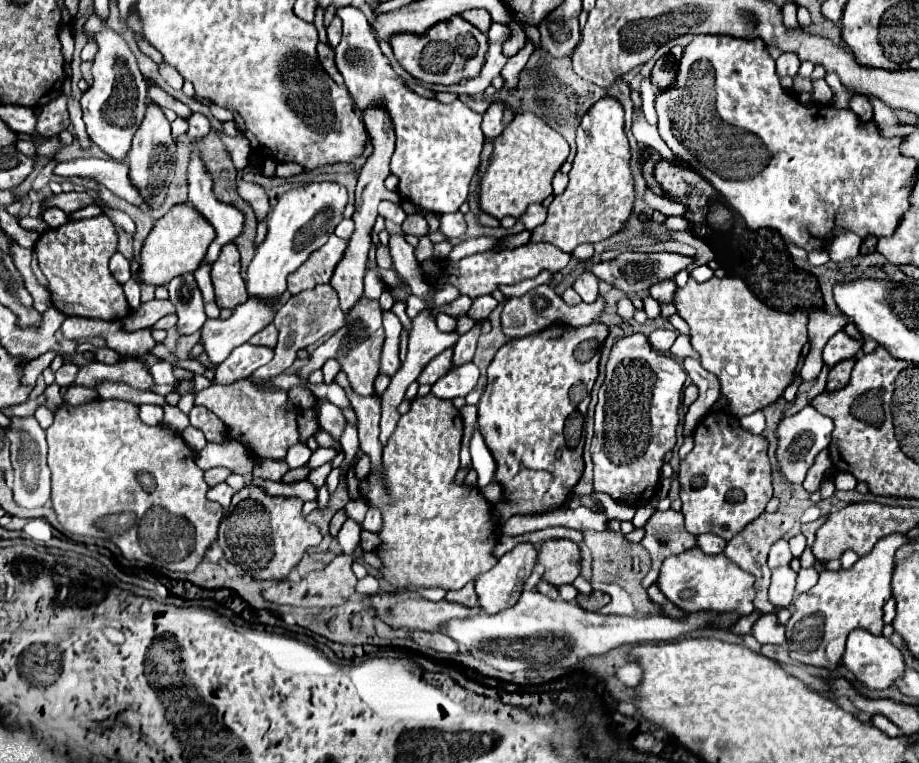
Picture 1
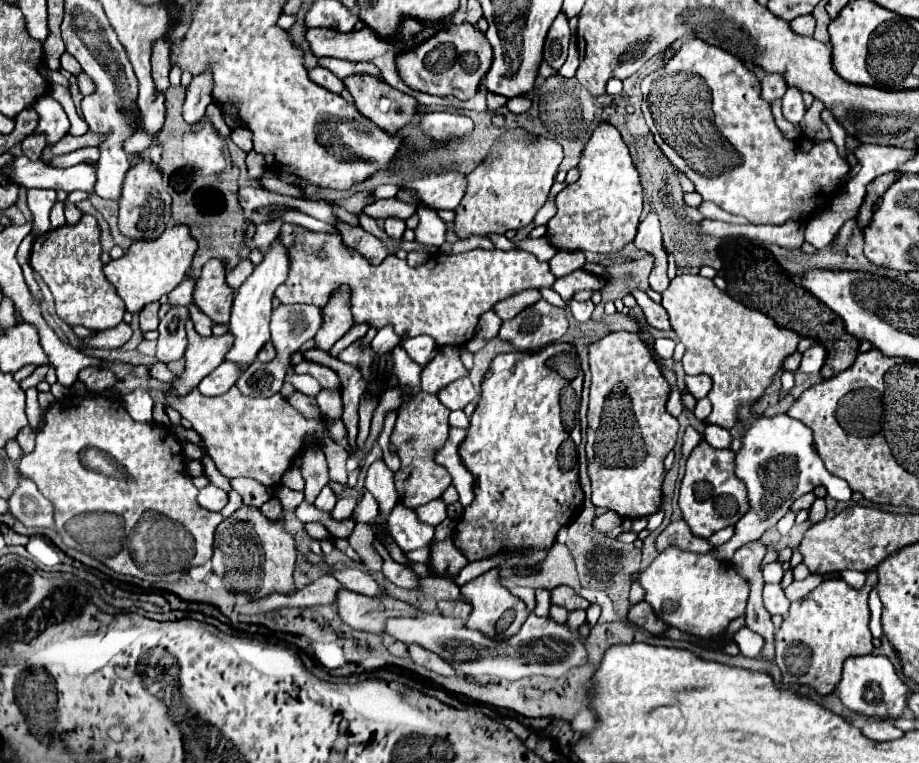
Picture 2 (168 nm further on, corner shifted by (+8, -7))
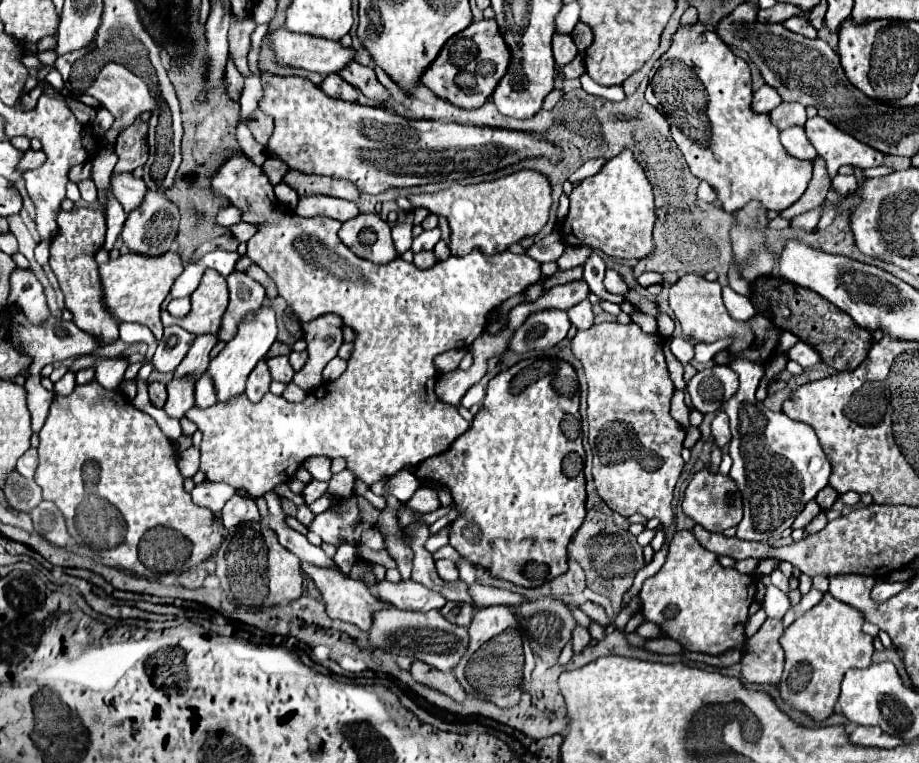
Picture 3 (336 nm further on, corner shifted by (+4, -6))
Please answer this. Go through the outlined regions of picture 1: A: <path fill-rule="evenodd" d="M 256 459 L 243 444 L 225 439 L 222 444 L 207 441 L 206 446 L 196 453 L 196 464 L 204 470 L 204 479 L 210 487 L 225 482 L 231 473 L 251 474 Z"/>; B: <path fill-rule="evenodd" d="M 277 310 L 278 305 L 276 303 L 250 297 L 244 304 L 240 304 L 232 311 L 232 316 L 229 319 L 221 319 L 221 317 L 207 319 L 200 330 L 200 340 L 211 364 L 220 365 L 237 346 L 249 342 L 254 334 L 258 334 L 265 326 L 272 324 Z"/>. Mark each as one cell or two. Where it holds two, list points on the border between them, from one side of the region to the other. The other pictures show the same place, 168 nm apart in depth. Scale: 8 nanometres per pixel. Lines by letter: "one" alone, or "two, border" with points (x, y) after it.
A: two, border (205, 471), (210, 467), (223, 466), (231, 472)
B: one

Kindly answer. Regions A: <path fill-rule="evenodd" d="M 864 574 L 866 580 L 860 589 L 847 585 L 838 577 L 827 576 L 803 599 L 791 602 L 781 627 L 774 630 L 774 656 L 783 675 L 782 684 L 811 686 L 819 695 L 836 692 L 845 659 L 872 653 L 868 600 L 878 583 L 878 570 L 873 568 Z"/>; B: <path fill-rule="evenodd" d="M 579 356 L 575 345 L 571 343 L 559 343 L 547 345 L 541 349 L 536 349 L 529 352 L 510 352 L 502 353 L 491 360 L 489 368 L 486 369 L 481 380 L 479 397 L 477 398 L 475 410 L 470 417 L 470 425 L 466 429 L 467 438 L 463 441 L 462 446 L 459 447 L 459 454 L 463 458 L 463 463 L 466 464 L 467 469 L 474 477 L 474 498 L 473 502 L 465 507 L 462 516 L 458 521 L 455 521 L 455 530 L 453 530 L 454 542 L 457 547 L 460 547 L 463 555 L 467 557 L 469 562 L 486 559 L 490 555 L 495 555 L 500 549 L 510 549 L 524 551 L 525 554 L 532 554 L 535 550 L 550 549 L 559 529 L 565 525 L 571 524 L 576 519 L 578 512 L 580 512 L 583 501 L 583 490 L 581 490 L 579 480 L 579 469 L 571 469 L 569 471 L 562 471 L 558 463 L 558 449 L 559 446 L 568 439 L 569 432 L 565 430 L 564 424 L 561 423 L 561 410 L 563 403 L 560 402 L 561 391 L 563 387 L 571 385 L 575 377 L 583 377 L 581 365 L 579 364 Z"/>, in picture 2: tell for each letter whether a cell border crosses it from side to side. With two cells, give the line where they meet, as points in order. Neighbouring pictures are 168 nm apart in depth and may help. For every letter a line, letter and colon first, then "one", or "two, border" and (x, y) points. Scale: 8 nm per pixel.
A: one
B: one

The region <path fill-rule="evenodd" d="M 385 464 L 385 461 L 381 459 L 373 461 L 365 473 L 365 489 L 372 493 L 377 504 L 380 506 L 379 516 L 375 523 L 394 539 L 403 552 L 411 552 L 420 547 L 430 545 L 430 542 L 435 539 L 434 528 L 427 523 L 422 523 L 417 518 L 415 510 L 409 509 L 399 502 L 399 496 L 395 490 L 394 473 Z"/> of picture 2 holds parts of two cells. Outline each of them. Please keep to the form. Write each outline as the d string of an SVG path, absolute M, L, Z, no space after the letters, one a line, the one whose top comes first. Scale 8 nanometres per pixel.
M381 459L373 461L365 473L365 489L372 493L380 506L379 516L375 522L380 527L382 516L388 515L388 512L399 502L399 496L395 490L394 473L385 464Z
M397 502L388 515L382 516L381 527L403 552L411 552L430 545L435 539L434 528L427 523L422 523L415 512Z

